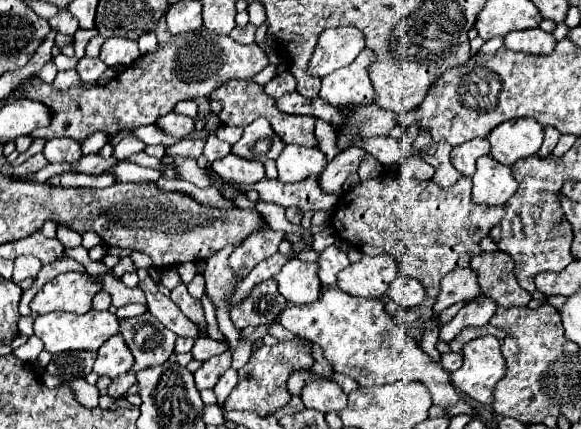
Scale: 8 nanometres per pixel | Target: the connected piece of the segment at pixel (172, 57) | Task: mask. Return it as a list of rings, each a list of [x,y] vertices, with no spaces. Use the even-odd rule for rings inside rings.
[[[165,18],[157,28],[159,50],[155,54],[145,54],[125,68],[105,86],[69,88],[67,92],[57,92],[51,84],[41,82],[37,76],[25,80],[17,90],[31,100],[45,102],[53,110],[53,122],[45,130],[35,130],[33,138],[57,138],[67,136],[73,140],[85,140],[91,132],[101,130],[115,136],[117,132],[137,128],[143,124],[153,124],[157,118],[169,114],[179,100],[191,100],[195,96],[209,96],[217,86],[231,78],[249,80],[257,76],[265,66],[269,66],[269,56],[257,44],[243,46],[233,42],[229,36],[217,36],[209,30],[185,32],[179,36],[169,36],[165,28]]]

